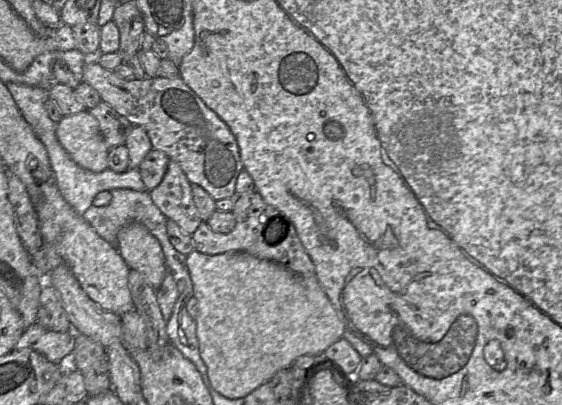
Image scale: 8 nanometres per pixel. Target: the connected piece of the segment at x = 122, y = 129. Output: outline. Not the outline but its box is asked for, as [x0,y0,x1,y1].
[89,101,133,149]

